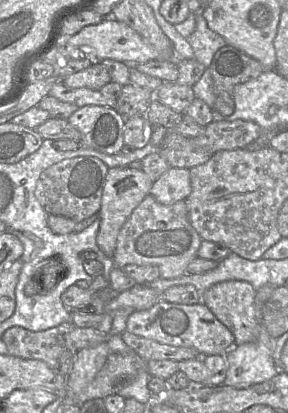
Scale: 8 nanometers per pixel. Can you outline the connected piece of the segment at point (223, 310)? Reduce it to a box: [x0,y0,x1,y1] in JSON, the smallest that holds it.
[201,280,261,345]

